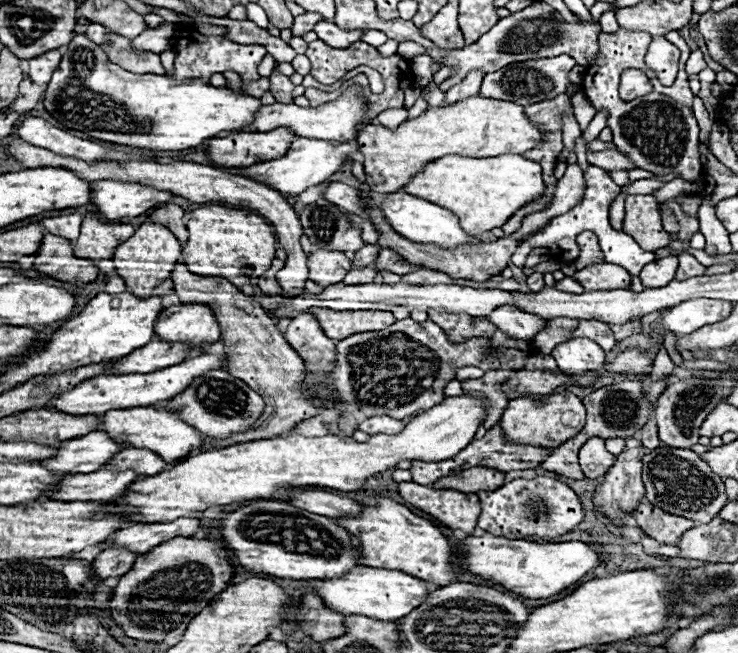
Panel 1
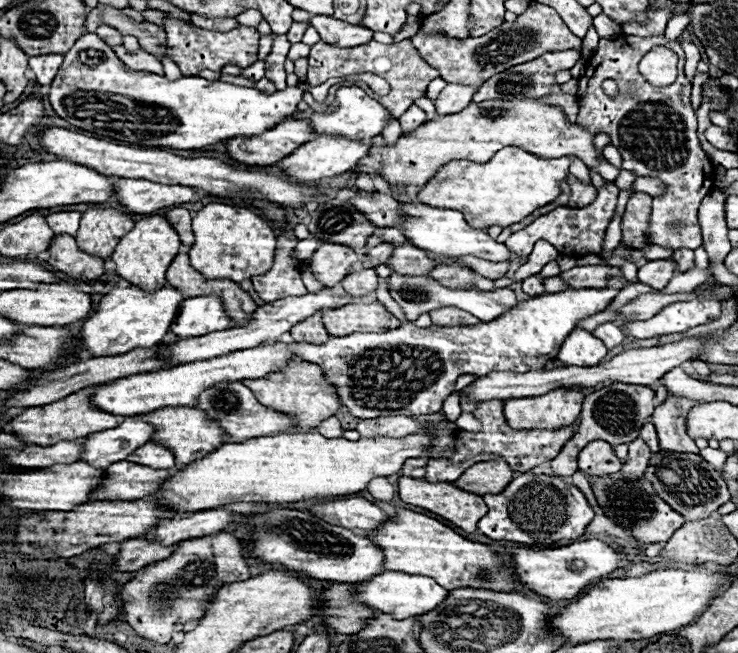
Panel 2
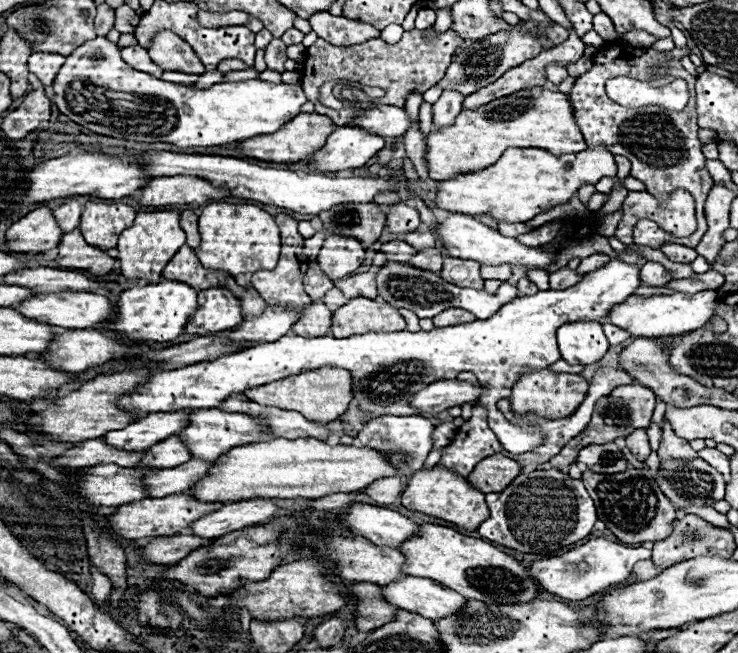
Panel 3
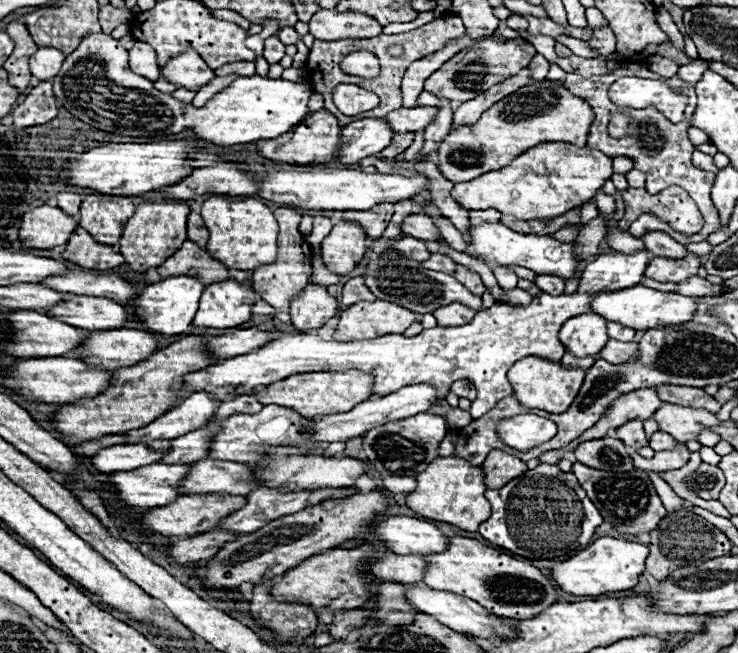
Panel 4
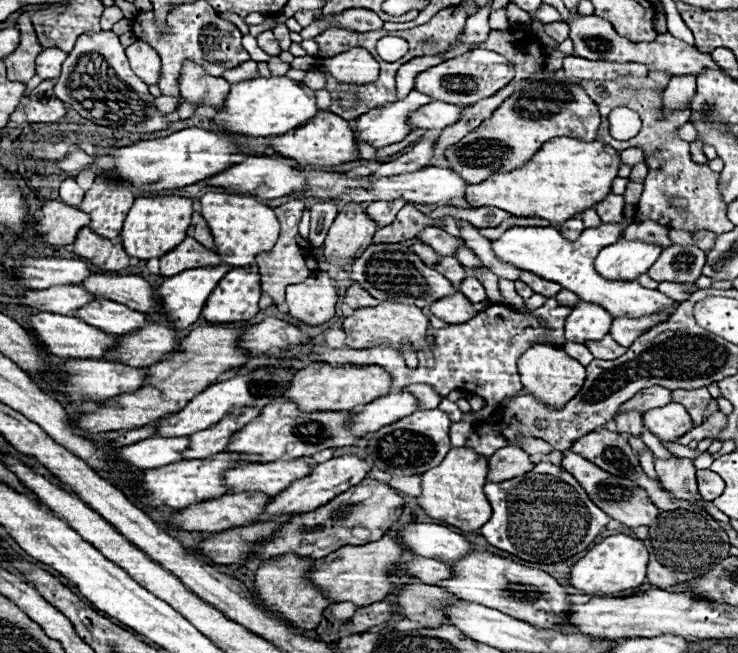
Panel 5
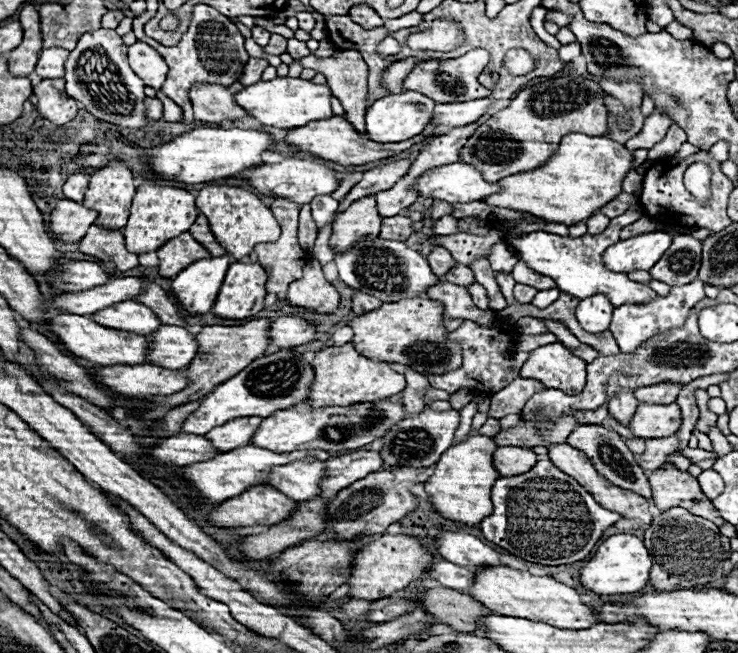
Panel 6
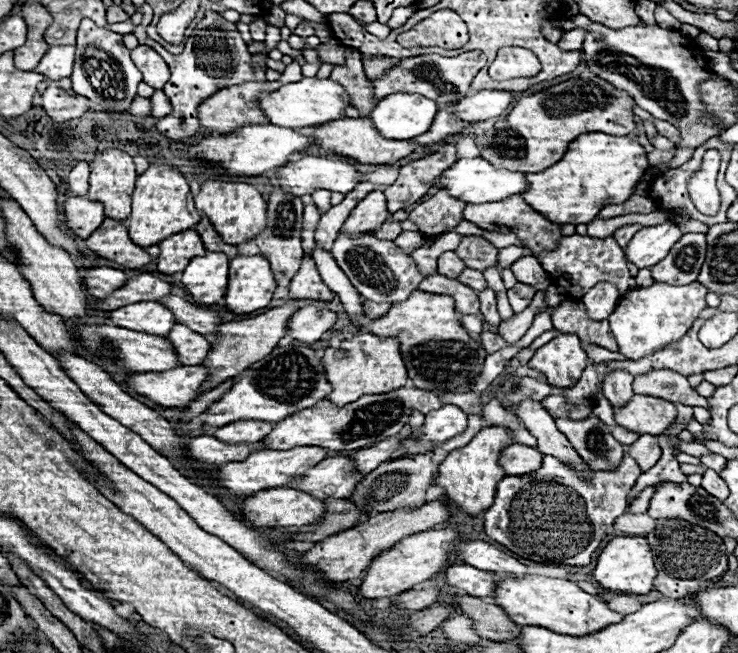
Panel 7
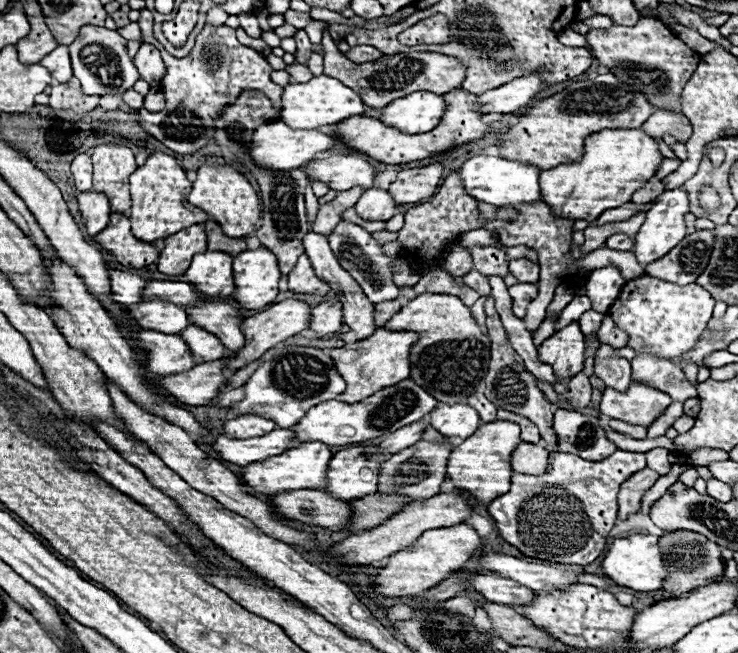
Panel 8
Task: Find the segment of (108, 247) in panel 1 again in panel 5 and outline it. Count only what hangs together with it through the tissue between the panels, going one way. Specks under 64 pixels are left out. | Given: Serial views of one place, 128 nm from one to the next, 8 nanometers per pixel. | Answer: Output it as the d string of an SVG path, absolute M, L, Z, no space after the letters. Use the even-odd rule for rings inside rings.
M100 174L94 186L86 192L80 210L90 214L90 228L100 236L120 236L128 208L134 202L134 192L128 182L116 182L108 174Z

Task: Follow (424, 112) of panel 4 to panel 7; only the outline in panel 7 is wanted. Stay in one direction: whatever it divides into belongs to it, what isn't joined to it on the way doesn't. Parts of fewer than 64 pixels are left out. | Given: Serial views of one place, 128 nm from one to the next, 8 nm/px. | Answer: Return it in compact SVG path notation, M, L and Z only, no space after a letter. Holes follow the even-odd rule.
M480 90L472 96L464 96L456 106L456 116L462 116L466 122L482 122L494 116L500 116L514 100L516 92L506 90Z

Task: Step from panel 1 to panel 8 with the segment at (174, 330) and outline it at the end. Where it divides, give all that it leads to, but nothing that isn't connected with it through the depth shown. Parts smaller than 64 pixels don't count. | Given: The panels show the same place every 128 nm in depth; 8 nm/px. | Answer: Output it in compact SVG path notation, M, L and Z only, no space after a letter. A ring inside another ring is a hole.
M268 248L244 250L234 260L234 298L248 310L262 308L278 296L280 278L278 260Z

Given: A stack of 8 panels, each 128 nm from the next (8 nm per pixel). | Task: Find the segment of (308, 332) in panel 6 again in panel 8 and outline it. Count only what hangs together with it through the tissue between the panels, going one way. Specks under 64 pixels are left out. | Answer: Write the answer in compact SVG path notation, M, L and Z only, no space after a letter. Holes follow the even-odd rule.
M338 296L312 308L310 330L314 330L318 338L338 332L340 326L342 326L342 302Z

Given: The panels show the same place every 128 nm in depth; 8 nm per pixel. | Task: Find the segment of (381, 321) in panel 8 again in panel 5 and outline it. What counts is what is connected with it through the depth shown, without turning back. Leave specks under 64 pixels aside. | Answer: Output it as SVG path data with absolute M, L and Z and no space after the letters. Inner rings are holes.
M352 284L346 290L346 300L344 304L348 304L350 308L366 308L368 304L378 304L376 298L372 298L368 292L364 292L364 288L360 288L358 284Z

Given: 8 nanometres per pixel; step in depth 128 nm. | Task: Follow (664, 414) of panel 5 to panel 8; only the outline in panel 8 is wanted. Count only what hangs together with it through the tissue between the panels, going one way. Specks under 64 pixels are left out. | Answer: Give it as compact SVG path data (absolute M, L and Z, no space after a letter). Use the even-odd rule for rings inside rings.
M632 382L626 392L616 392L614 388L606 388L602 396L600 412L618 418L630 424L648 426L664 408L670 406L670 396L642 382Z

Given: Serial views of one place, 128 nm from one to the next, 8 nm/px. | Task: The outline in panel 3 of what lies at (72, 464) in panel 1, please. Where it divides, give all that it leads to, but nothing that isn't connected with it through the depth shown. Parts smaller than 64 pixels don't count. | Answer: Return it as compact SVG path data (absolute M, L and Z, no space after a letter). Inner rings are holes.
M176 410L176 412L154 412L148 414L134 424L128 424L128 428L122 428L118 432L108 432L106 444L112 444L114 448L124 450L146 450L178 432L182 432L188 426L190 414L194 410Z

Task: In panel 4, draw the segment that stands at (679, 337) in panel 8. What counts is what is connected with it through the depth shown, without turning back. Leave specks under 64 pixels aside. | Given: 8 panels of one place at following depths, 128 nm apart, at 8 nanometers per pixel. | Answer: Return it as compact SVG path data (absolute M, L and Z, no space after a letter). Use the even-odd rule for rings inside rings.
M608 322L608 334L610 334L610 338L620 340L620 342L632 342L636 336L636 330L620 326L618 322Z

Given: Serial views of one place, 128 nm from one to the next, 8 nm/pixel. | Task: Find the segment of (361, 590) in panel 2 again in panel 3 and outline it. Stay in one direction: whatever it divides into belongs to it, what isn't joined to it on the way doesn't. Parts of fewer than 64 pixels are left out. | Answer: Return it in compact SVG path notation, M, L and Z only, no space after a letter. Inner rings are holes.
M408 576L384 586L384 598L396 608L420 614L430 620L454 616L466 608L466 598L428 578Z

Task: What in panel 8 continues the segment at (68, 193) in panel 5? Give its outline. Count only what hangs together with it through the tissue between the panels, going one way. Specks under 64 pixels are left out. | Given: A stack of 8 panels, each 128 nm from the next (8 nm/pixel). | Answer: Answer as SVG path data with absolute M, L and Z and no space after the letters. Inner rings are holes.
M78 154L72 162L72 174L80 192L92 188L92 160L88 154Z

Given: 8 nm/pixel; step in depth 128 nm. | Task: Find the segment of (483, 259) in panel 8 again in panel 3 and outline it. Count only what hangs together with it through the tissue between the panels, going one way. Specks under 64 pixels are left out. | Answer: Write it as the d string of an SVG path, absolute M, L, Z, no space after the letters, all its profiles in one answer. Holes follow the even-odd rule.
M404 202L396 206L386 206L386 226L390 232L418 232L420 230L420 216L414 208L406 206Z

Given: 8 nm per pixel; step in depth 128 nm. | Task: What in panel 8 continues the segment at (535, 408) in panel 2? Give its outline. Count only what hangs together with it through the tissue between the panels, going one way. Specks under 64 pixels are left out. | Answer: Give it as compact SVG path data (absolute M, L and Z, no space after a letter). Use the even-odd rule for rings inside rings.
M570 322L574 326L564 326L556 334L542 343L538 348L540 360L550 364L556 370L556 376L560 378L572 378L584 368L584 334L580 332L578 322Z

